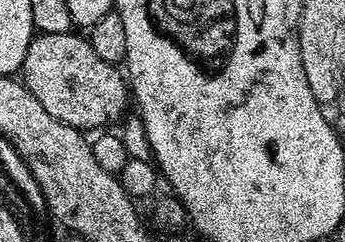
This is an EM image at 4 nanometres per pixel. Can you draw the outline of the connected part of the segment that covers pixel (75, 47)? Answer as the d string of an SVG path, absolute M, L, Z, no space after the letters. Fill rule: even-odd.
M39 33L32 37L21 80L53 119L61 119L61 123L80 131L99 131L117 120L127 105L129 109L129 85L124 74L99 58L90 40L78 37L77 33Z

